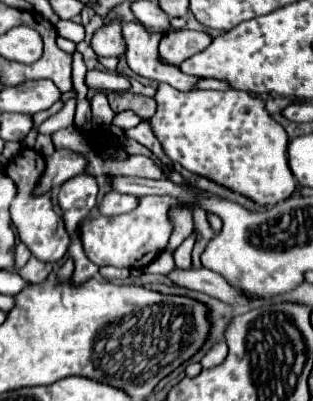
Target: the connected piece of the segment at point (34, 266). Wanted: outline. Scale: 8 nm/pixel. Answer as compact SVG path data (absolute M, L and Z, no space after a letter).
M31 257L31 259L27 261L27 265L19 269L19 275L21 275L27 283L41 283L41 281L47 279L47 275L49 275L51 271L53 271L53 265L41 263L39 259Z

